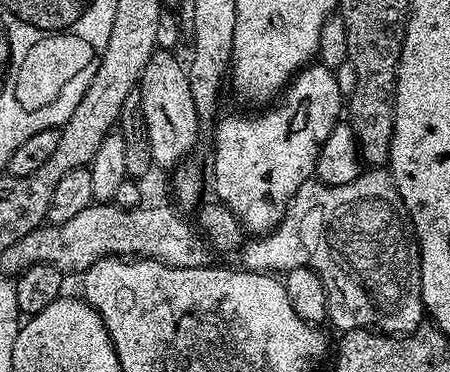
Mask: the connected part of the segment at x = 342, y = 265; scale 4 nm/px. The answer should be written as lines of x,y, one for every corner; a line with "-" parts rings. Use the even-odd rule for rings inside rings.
363,170
359,177
348,184
322,184
318,178
312,178
302,184
297,194
287,204
283,220
272,232
256,235
242,245
242,267
248,272
266,272
268,274
286,274
294,268
310,268
321,278
327,295
327,320
339,327
340,333
352,332
355,328
369,328
388,334
406,334
415,332
425,320
423,295
421,294
421,262
419,261
419,239
415,236
415,227
411,224
411,217
407,215
403,199
395,180
387,170

